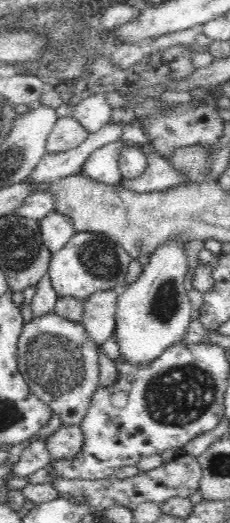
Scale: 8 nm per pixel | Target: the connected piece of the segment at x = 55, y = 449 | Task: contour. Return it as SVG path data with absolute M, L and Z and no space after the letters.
M63 424L45 439L51 458L62 460L70 460L79 455L83 440L83 430L78 424Z

